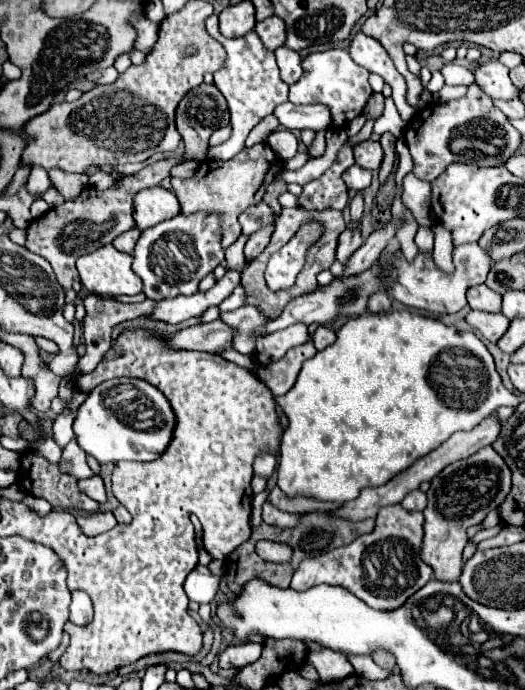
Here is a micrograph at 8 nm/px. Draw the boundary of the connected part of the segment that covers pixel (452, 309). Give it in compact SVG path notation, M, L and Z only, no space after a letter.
M458 244L452 250L452 260L454 260L454 272L446 274L434 264L432 254L418 252L418 256L410 264L404 258L404 254L400 250L396 250L392 254L394 272L388 282L390 296L410 308L428 310L428 312L436 312L436 314L456 314L458 310L462 310L466 306L466 290L470 286L484 284L486 274L492 266L492 258L478 244Z

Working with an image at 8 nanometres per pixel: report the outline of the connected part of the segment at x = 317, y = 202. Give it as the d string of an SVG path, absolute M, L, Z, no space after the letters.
M344 142L344 148L336 154L334 164L324 172L324 176L304 184L302 194L298 196L298 206L304 210L344 210L348 206L348 188L342 180L342 172L354 164L352 156L354 144Z

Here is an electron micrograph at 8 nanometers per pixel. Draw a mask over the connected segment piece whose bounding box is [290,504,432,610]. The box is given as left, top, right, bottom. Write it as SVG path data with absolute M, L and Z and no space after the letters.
M402 504L384 506L380 508L376 528L370 534L364 534L352 544L336 548L328 554L302 560L292 576L290 588L300 592L318 584L342 586L370 608L394 610L432 578L432 568L420 560L422 524L422 512L410 512L402 508Z

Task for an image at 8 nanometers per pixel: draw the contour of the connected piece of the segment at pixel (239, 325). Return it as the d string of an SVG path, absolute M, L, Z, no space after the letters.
M240 306L234 312L220 312L220 320L224 320L224 324L228 324L230 328L236 328L236 340L232 340L232 346L240 354L250 354L254 350L254 328L268 322L268 318L264 318L252 306Z

